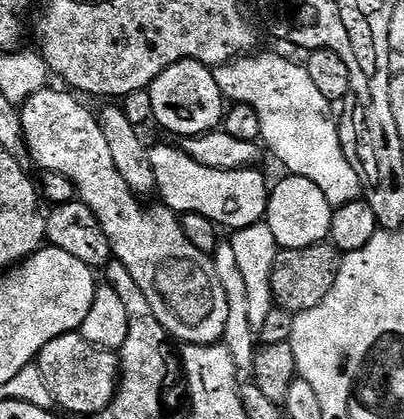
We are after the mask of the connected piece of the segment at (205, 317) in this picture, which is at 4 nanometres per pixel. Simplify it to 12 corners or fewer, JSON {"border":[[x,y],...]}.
{"border":[[74,92],[21,105],[40,170],[69,179],[157,323],[222,342],[212,258],[121,179]]}

